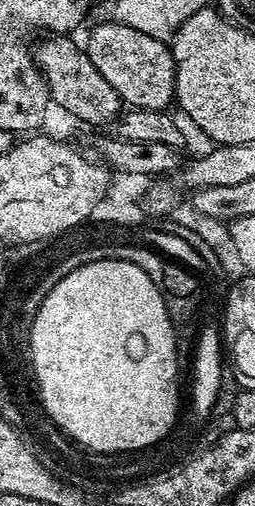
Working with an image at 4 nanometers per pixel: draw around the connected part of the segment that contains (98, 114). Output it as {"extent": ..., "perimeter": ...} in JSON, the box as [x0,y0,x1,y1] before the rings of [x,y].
{"extent":[34,34,122,126],"perimeter":[[[63,34],[44,36],[40,43],[35,43],[34,57],[40,75],[48,85],[48,97],[56,102],[72,118],[85,122],[88,126],[108,126],[119,119],[122,103],[118,92],[107,80],[102,80],[102,72],[90,64],[90,56],[83,45],[75,42],[75,37]]]}

